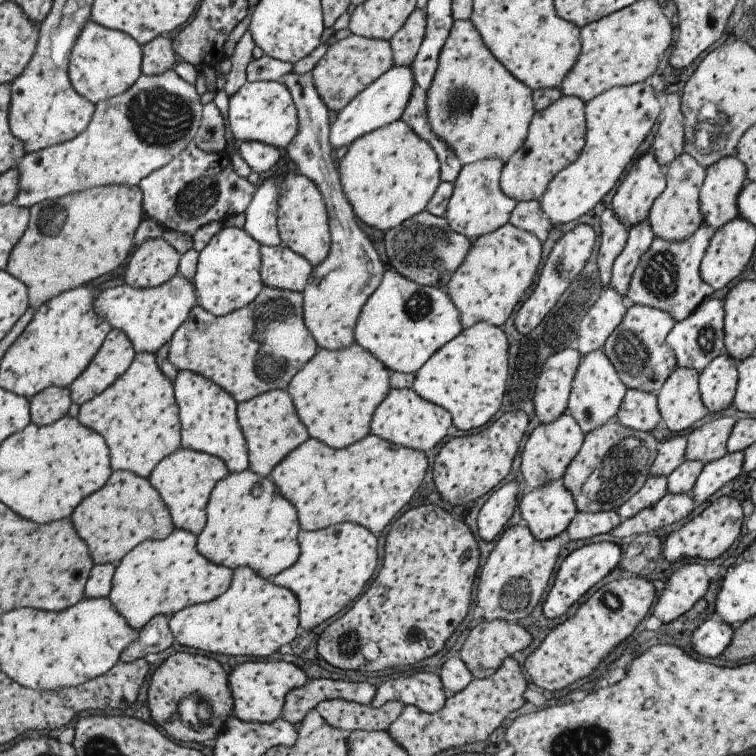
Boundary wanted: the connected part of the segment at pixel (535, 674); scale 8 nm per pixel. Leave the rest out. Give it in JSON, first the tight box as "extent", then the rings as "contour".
{"extent":[524,577,656,692],"contour":[[[645,577],[620,578],[598,588],[576,614],[552,629],[544,642],[528,656],[524,668],[536,686],[556,692],[586,678],[618,644],[644,620],[656,598],[656,584]]]}

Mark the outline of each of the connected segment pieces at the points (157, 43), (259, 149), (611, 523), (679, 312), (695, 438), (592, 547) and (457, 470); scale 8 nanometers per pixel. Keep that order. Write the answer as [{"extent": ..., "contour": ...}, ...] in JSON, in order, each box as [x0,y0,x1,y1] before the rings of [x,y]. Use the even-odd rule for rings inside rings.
[{"extent":[142,35,176,75],"contour":[[[158,35],[142,47],[142,74],[159,75],[168,69],[172,69],[172,66],[174,66],[176,53],[173,47],[173,41],[168,36]]]},{"extent":[238,141,282,174],"contour":[[[241,141],[238,144],[240,154],[256,174],[266,174],[275,170],[282,152],[275,146],[260,141]]]},{"extent":[566,510,621,540],"contour":[[[615,510],[597,513],[578,511],[570,521],[566,532],[572,540],[590,540],[594,536],[611,532],[621,521],[621,516]]]},{"extent":[628,224,714,323],"contour":[[[703,224],[692,236],[680,242],[668,242],[655,237],[650,248],[641,256],[632,275],[628,298],[635,305],[648,305],[666,311],[676,323],[690,316],[690,313],[714,292],[699,273],[699,266],[712,234],[713,230]]]},{"extent":[686,418,735,463],"contour":[[[718,418],[692,430],[687,435],[686,460],[709,463],[726,456],[727,442],[735,424],[734,418]]]},{"extent":[543,541,622,618],"contour":[[[603,541],[592,542],[566,556],[556,572],[552,588],[548,590],[548,594],[544,598],[543,615],[546,618],[558,618],[558,616],[566,614],[572,604],[576,604],[594,584],[598,584],[604,576],[608,576],[619,565],[622,555],[622,550],[618,544]]]},{"extent":[432,410,528,506],"contour":[[[514,410],[502,414],[486,430],[448,440],[438,452],[432,468],[434,484],[440,496],[452,506],[468,504],[494,490],[512,470],[512,462],[520,452],[520,444],[528,430],[528,415]]]}]

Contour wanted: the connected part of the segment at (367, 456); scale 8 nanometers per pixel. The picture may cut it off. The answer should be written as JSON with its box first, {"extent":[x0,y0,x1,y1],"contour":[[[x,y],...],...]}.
{"extent":[269,432,428,537],"contour":[[[371,432],[362,440],[343,449],[329,447],[325,442],[310,437],[295,448],[269,474],[272,482],[297,510],[300,526],[305,531],[317,531],[346,521],[359,524],[377,537],[390,526],[394,516],[410,502],[428,472],[428,459],[422,451],[395,446]]]}

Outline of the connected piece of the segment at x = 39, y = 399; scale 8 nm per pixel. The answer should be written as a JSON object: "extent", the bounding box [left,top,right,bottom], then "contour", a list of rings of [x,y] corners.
{"extent":[29,386,71,426],"contour":[[[50,386],[29,399],[31,422],[46,426],[68,414],[71,400],[69,387]]]}

